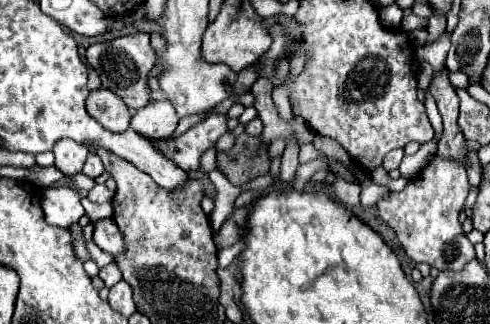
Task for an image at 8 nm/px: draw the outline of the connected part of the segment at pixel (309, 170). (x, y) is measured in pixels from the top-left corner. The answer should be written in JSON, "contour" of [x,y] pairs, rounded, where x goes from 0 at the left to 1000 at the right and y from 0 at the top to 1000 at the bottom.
{"contour":[[[645,488],[645,494],[633,494],[633,500],[616,506],[616,512],[608,512],[604,556],[600,556],[600,586],[616,586],[620,568],[624,568],[649,525],[673,525],[669,506],[665,506],[657,488]]]}

